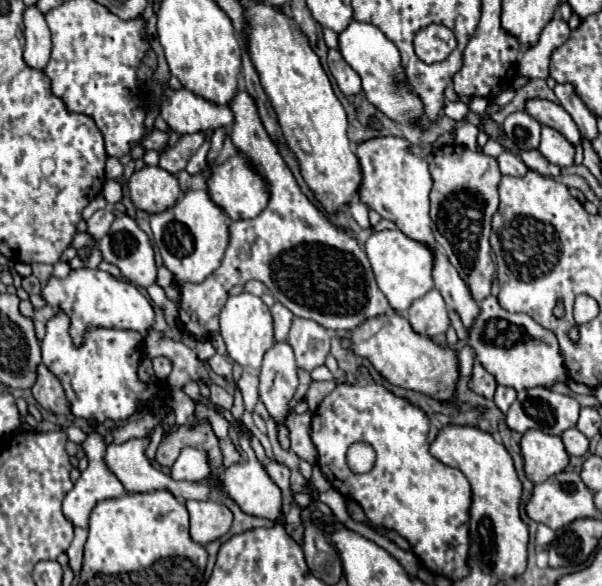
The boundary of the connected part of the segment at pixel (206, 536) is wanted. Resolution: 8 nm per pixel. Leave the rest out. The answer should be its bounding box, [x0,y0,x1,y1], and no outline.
[186,500,234,546]

